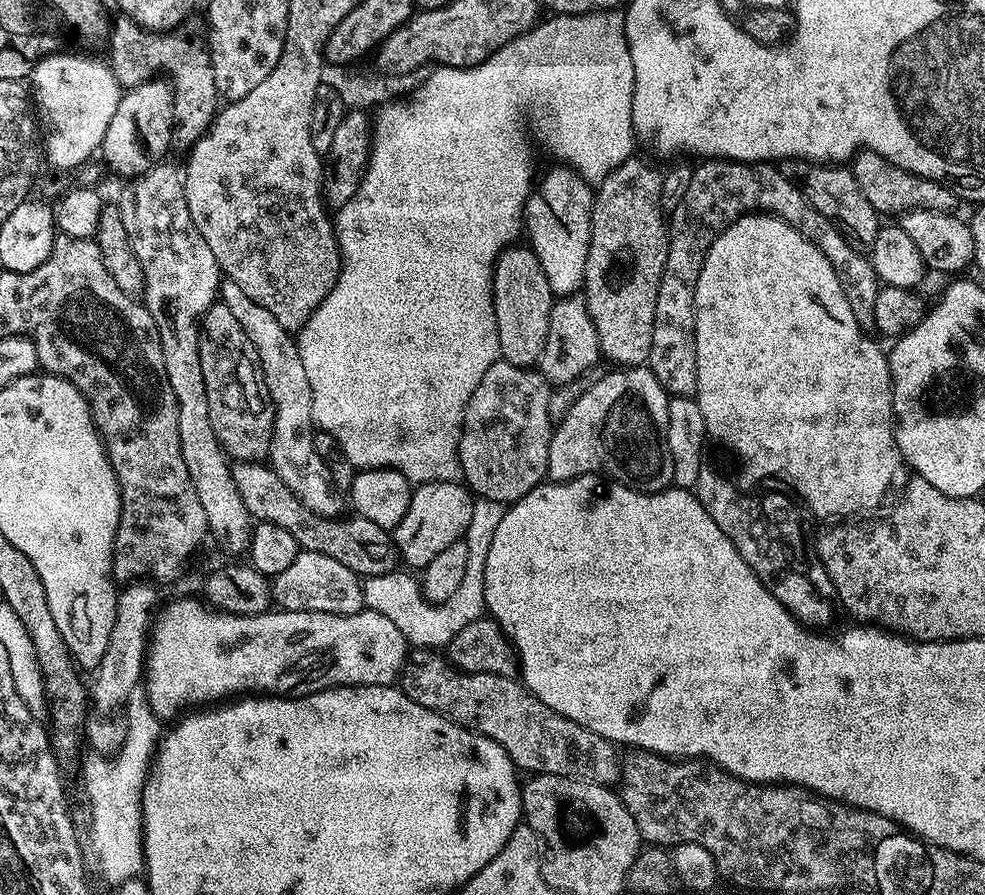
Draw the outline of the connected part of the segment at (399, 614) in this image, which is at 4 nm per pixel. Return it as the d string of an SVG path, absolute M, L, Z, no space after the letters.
M476 498L472 502L470 526L466 533L470 554L466 557L466 575L462 577L462 586L446 598L446 602L431 604L426 599L418 599L418 580L411 571L397 570L386 574L374 574L363 577L364 607L369 612L382 614L382 618L390 618L398 630L416 650L444 650L454 638L470 622L481 619L485 615L484 607L484 575L486 574L486 554L490 554L490 542L494 542L494 534L502 522L506 505L494 502L490 498Z

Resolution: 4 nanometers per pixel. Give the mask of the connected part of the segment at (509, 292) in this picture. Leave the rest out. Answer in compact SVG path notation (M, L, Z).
M509 246L500 253L496 260L496 266L492 269L492 297L494 298L494 318L498 322L498 346L500 347L500 356L505 360L514 362L516 366L523 368L533 367L539 361L542 350L546 346L546 334L550 331L550 310L554 303L554 293L550 290L550 282L546 282L546 274L542 270L542 266L538 262L538 258L531 250L531 247Z

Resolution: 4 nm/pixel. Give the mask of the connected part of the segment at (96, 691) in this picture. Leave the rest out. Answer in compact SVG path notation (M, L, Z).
M132 582L119 589L116 598L114 630L110 630L110 642L102 662L94 669L96 676L90 680L90 702L97 712L116 712L128 703L130 694L141 687L146 672L146 651L150 639L150 625L157 611L156 592L148 582Z

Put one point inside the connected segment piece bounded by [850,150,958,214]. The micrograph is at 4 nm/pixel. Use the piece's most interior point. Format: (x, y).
(889, 188)

